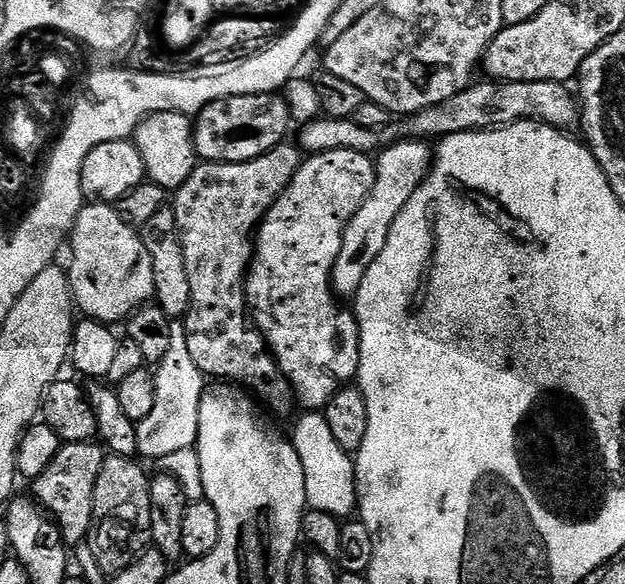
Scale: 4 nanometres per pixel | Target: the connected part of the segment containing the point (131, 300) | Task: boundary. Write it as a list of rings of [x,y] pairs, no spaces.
[[[88,203],[80,210],[80,214],[76,216],[76,225],[70,234],[70,249],[72,245],[72,266],[67,266],[66,272],[68,274],[68,282],[72,288],[72,300],[75,308],[84,312],[85,318],[93,321],[103,321],[105,323],[113,323],[112,321],[120,321],[120,323],[127,322],[128,318],[136,312],[137,309],[144,308],[155,298],[156,288],[154,287],[154,267],[150,263],[150,251],[146,251],[146,247],[142,243],[139,232],[133,226],[127,225],[120,217],[120,212],[108,203]]]

